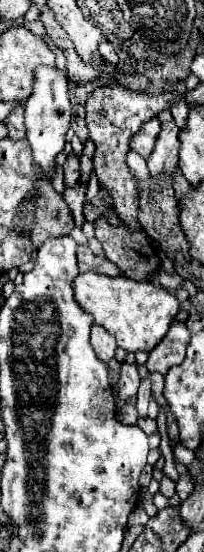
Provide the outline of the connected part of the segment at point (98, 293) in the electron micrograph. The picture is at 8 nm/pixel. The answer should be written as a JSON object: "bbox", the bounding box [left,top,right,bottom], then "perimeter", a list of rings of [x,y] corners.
{"bbox":[73,273,179,351],"perimeter":[[[81,273],[73,281],[75,301],[85,313],[93,315],[93,321],[107,329],[117,339],[123,351],[151,351],[167,333],[175,315],[179,313],[179,301],[173,293],[159,289],[151,283],[133,281],[123,275],[107,277],[99,273]]]}

